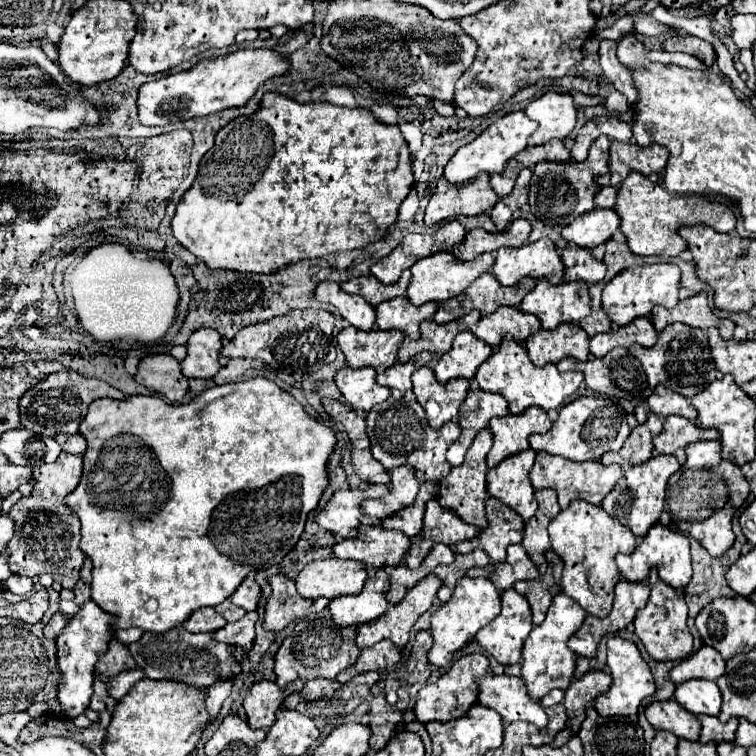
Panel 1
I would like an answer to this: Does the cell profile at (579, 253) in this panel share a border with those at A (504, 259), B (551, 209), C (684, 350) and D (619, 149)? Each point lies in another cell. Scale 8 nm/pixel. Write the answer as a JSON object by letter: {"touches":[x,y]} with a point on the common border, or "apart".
{"A":{"touches":[563,264]},"B":"apart","C":"apart","D":"apart"}

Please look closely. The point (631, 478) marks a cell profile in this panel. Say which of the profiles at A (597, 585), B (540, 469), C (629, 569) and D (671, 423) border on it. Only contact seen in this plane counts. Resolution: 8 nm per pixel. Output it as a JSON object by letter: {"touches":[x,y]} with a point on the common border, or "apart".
{"A":{"touches":[619,522]},"B":{"touches":[613,487]},"C":{"touches":[647,530]},"D":{"touches":[671,455]}}

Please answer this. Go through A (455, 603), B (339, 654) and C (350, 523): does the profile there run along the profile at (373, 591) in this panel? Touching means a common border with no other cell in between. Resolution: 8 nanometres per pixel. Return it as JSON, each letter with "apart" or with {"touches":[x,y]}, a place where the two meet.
{"A":"apart","B":{"touches":[342,626]},"C":"apart"}

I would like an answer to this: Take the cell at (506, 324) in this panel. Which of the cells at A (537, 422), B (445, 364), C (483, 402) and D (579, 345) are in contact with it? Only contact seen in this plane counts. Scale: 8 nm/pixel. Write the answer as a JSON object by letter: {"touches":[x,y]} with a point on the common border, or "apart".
{"A":"apart","B":{"touches":[481,339]},"C":"apart","D":{"touches":[531,334]}}

